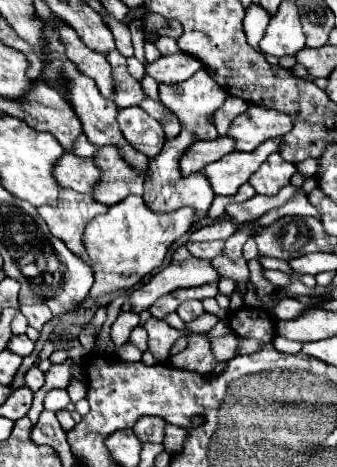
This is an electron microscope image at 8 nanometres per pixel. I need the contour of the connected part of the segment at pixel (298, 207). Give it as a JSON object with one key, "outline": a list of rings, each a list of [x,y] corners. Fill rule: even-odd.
{"outline":[[[297,196],[297,200],[285,204],[283,212],[285,212],[285,214],[287,214],[287,212],[293,212],[293,214],[297,214],[297,216],[313,216],[313,218],[321,220],[321,214],[309,204],[307,198],[301,198],[301,196]]]}

